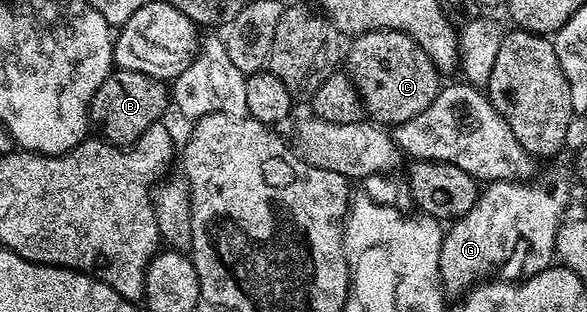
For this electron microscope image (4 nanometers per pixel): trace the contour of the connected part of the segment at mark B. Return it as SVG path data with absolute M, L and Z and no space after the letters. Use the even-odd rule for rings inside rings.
M117 69L98 87L91 102L92 120L103 123L104 138L115 146L131 146L149 125L158 122L170 106L171 93L158 76L143 71Z

